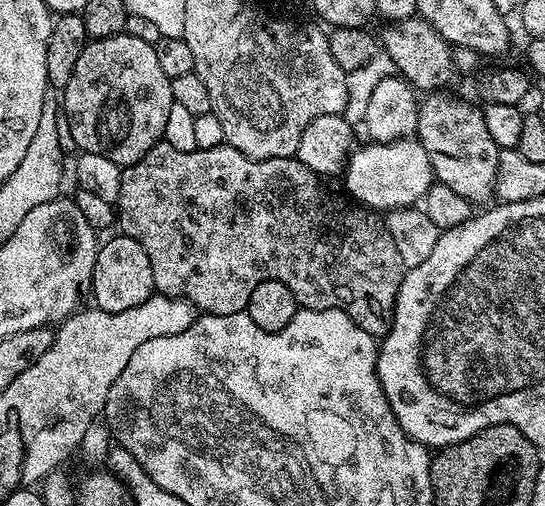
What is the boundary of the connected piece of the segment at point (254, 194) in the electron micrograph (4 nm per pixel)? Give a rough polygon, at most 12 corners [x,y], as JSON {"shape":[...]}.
{"shape":[[156,144],[116,219],[218,316],[278,280],[391,330],[384,219],[291,156]]}

